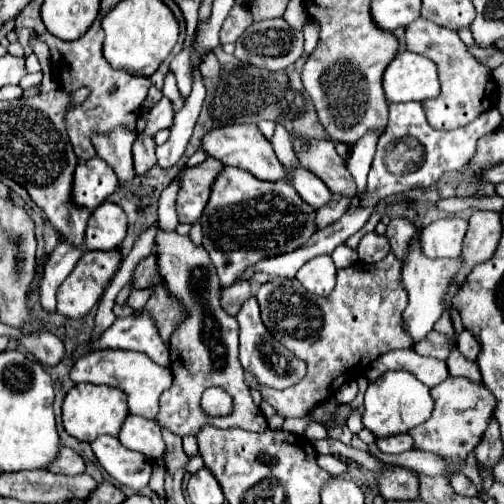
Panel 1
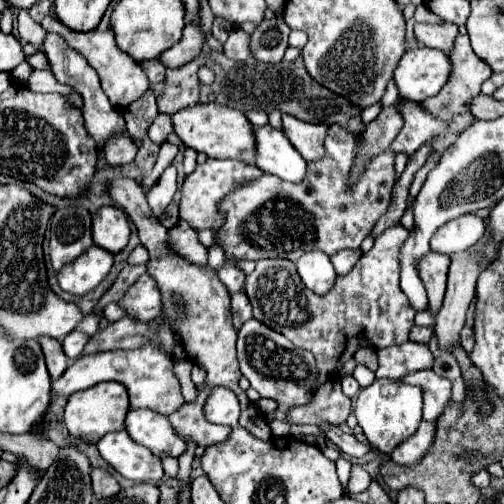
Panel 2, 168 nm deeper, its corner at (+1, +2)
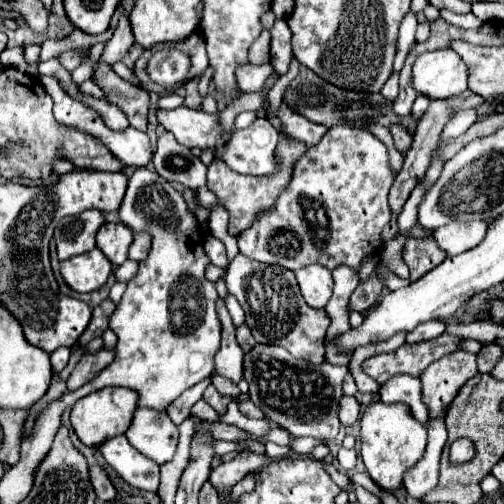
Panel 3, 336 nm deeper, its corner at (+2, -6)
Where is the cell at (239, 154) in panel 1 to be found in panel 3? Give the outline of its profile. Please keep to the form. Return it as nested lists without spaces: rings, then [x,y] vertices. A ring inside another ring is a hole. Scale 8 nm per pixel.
[[[180,106],[176,110],[156,110],[158,124],[172,132],[176,140],[188,148],[220,148],[230,134],[222,134],[218,116],[206,114],[202,110],[192,110]]]

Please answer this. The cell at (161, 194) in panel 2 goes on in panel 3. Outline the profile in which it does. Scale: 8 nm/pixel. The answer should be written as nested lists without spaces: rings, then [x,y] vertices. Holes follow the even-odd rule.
[[[136,232],[130,252],[128,252],[128,258],[134,262],[142,262],[142,260],[146,260],[148,252],[150,252],[150,236],[146,232]]]

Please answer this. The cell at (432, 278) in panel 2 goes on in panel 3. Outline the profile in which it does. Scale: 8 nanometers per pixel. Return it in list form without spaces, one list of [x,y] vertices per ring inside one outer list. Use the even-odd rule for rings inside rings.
[[[406,240],[402,260],[410,268],[410,280],[418,280],[422,274],[436,268],[446,254],[436,246],[434,240]]]

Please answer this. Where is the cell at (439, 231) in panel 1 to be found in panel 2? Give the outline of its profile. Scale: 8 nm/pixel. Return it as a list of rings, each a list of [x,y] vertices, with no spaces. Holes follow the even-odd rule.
[[[463,214],[445,222],[431,238],[431,250],[439,254],[453,254],[475,244],[485,232],[483,218],[475,214]]]

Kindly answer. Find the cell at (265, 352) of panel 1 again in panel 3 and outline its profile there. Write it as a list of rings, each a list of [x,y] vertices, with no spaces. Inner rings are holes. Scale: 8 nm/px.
[[[256,344],[244,354],[244,378],[250,384],[252,402],[280,428],[292,436],[314,436],[330,442],[336,438],[338,428],[328,428],[328,418],[338,418],[338,402],[344,396],[342,380],[346,366],[334,366],[330,362],[312,364],[288,354],[282,346]]]

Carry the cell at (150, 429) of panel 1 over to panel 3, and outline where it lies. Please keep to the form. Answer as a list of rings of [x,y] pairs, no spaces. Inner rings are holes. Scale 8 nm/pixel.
[[[138,408],[126,432],[126,438],[146,458],[154,460],[156,464],[166,464],[176,452],[178,428],[166,412]]]

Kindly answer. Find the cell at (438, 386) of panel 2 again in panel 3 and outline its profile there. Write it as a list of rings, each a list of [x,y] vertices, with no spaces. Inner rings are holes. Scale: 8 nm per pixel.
[[[398,374],[392,376],[390,382],[380,386],[380,400],[384,404],[406,404],[408,412],[422,424],[428,420],[428,410],[422,402],[420,394],[420,378]]]

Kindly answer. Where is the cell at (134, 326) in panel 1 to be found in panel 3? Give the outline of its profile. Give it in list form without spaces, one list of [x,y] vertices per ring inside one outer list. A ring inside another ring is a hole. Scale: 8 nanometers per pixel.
[[[58,348],[56,352],[52,352],[52,354],[50,354],[52,370],[54,370],[54,372],[60,372],[60,370],[68,364],[68,358],[70,358],[70,348]]]

